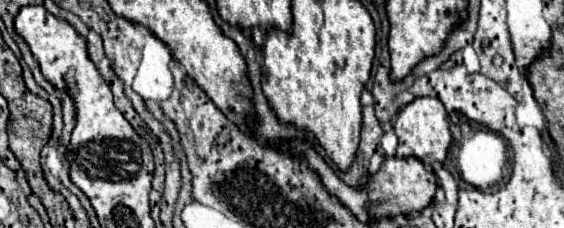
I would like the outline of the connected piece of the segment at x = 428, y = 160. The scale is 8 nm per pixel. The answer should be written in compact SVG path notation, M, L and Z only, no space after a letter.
M415 98L411 104L407 104L399 114L393 124L397 136L399 136L399 146L397 146L397 156L417 156L423 160L427 166L433 162L443 162L447 158L447 150L453 142L449 122L447 122L447 112L443 104L437 98Z

